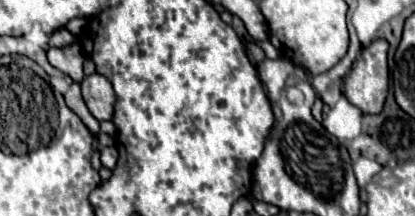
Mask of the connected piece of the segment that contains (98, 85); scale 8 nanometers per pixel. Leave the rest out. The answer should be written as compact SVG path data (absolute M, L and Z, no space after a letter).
M92 74L92 76L84 78L82 98L84 98L90 114L98 122L112 120L116 96L114 96L114 90L112 90L112 86L110 86L110 82L106 78L102 78L100 74Z

